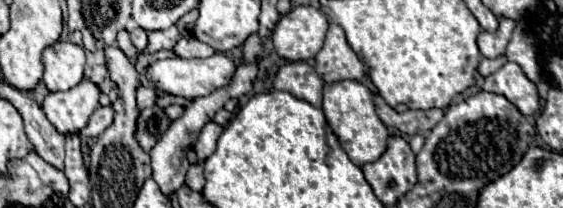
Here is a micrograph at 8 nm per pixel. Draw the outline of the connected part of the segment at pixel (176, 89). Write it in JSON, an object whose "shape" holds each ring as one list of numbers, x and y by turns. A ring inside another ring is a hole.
{"shape":[[215,53,213,57,207,59,181,59,181,57,173,57,173,59,163,59,163,61,155,61,147,67,147,79,165,93,171,95,181,95,187,99,195,99,195,97,203,97,219,87,229,85,233,71,237,69,237,63,221,53]]}

